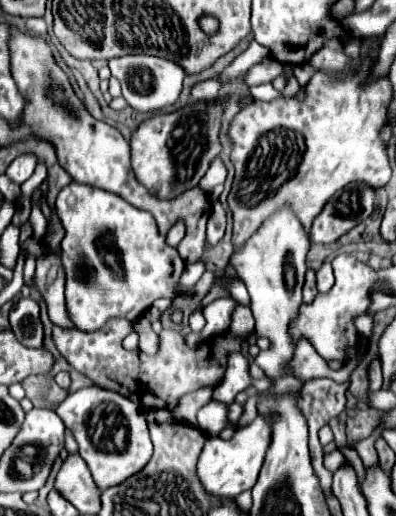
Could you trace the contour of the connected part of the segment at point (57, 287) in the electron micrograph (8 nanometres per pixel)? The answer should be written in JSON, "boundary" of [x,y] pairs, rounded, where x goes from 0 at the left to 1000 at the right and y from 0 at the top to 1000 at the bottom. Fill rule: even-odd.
{"boundary":[[[106,496],[91,508],[91,531],[86,531],[86,558],[101,562],[126,620],[146,632],[167,632],[167,636],[187,636],[177,628],[177,620],[167,620],[167,581],[162,581],[162,547],[167,547],[167,531],[152,508],[152,496]]]}

